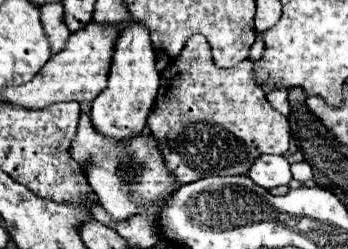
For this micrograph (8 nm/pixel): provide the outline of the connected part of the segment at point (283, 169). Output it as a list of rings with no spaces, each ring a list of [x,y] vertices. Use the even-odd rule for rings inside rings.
[[[263,154],[259,158],[255,158],[251,170],[249,170],[249,178],[269,190],[281,184],[289,184],[293,180],[291,170],[289,170],[289,162],[285,160],[285,156],[273,156],[273,154]]]

